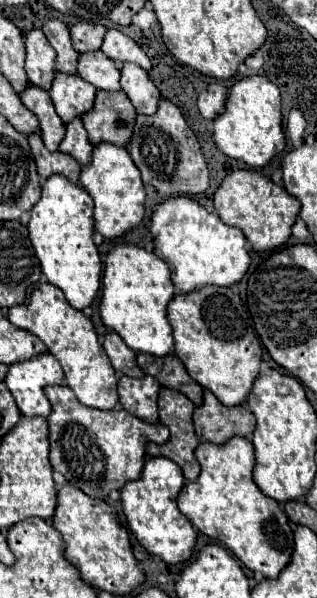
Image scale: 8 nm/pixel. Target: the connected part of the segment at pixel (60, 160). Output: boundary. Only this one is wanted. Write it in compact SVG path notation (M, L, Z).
M28 135L28 141L30 141L30 149L32 149L32 155L34 155L34 161L38 165L38 173L42 179L48 179L52 175L64 175L68 181L78 185L80 165L70 155L64 155L60 151L50 153L44 147L40 135Z

